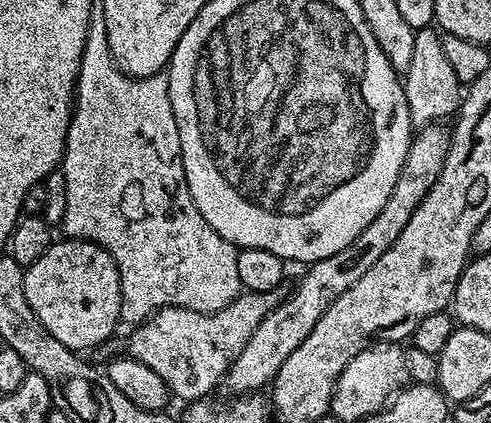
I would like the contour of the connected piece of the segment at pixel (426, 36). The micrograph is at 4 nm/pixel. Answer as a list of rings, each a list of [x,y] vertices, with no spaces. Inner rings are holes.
[[[434,27],[420,28],[416,31],[413,38],[413,59],[409,62],[409,70],[403,80],[403,89],[411,122],[416,129],[446,121],[446,116],[451,118],[458,113],[461,85],[453,65],[445,58],[443,36]]]

